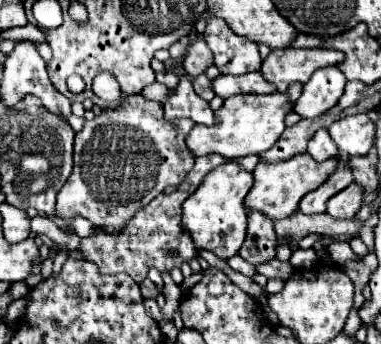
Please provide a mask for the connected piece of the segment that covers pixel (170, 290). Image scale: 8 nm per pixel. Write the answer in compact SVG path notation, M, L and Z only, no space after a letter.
M162 273L162 277L164 277L164 283L166 283L166 285L164 285L166 305L164 305L164 309L162 309L162 315L164 315L166 321L174 321L174 311L176 311L176 307L178 307L178 303L180 303L182 291L180 291L180 287L172 281L170 273Z

